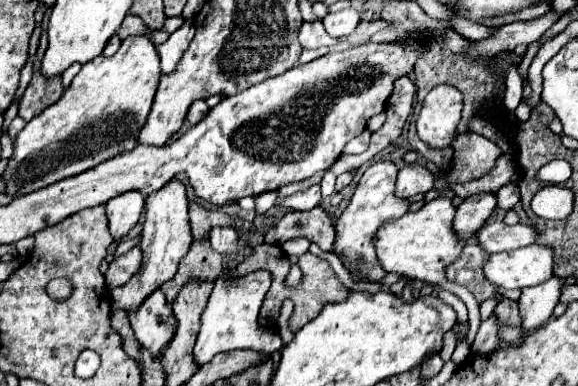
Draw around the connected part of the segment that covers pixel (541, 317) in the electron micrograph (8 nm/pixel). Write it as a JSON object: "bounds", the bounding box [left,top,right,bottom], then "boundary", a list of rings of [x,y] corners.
{"bounds":[518,277,562,331],"boundary":[[[552,277],[548,283],[522,289],[518,303],[524,331],[534,331],[550,319],[560,297],[560,287],[562,281],[558,277]]]}

